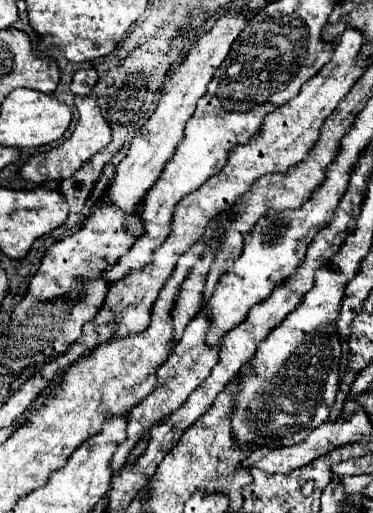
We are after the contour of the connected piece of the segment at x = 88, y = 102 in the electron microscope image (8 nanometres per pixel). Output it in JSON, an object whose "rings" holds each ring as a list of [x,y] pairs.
{"rings":[[[75,95],[75,105],[79,111],[79,121],[75,125],[75,131],[69,139],[65,139],[59,147],[45,151],[45,153],[37,153],[33,155],[23,167],[21,167],[21,177],[25,181],[31,181],[35,185],[45,185],[49,181],[63,181],[67,177],[71,177],[85,161],[89,161],[99,149],[103,149],[105,145],[111,143],[111,127],[109,123],[103,119],[101,109],[97,105],[97,101],[93,97],[83,97],[83,95]]]}

